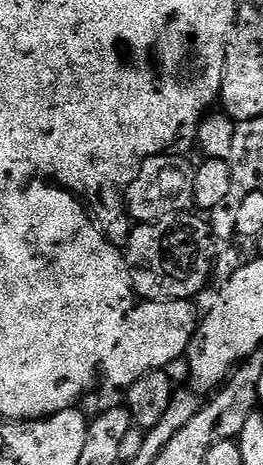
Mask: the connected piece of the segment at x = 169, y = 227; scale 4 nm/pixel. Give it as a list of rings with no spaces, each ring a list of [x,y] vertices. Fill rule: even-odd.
[[[185,213],[167,221],[133,226],[128,235],[124,260],[128,262],[133,292],[141,300],[191,300],[196,297],[192,295],[198,294],[207,285],[218,243],[212,237],[211,222],[199,217],[204,218],[196,213]]]

